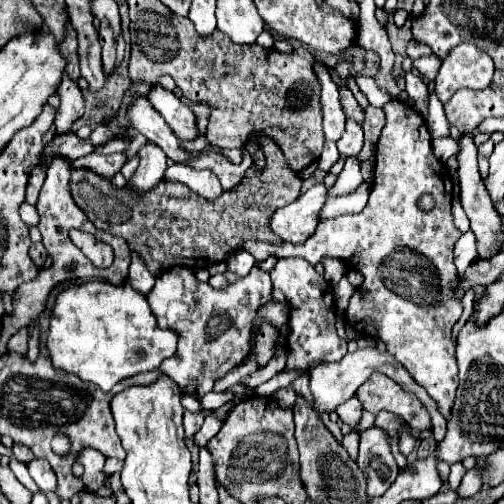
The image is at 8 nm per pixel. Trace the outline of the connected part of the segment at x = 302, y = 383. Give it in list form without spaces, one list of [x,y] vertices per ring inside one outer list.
[[[304,374],[295,379],[291,385],[294,387],[296,393],[301,394],[309,403],[314,402],[314,398],[309,389],[309,375]]]

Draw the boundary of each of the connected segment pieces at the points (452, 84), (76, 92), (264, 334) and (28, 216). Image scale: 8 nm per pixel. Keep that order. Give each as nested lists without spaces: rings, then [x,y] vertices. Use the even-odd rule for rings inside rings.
[[[458,44],[442,60],[442,66],[436,76],[434,92],[442,102],[448,102],[450,96],[460,88],[482,90],[490,86],[494,76],[494,62],[486,52],[474,44]]]
[[[64,74],[64,78],[62,78],[58,96],[62,100],[62,106],[56,112],[54,124],[56,124],[56,134],[64,134],[64,132],[70,132],[72,122],[84,114],[84,98],[82,98],[78,84],[72,82],[68,78],[68,74]]]
[[[266,322],[260,326],[260,336],[256,340],[256,358],[260,366],[266,366],[268,360],[274,356],[272,350],[274,350],[276,338],[278,338],[278,330],[272,324]]]
[[[23,202],[19,208],[19,214],[24,223],[27,224],[27,226],[37,226],[39,222],[39,217],[35,206],[32,206],[27,202]],[[35,222],[36,225],[31,225],[35,224]]]

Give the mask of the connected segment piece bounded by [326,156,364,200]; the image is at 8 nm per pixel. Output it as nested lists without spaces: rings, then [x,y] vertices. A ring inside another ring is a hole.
[[[352,156],[352,158],[346,158],[346,164],[344,164],[344,170],[338,174],[336,182],[328,188],[328,194],[326,194],[326,200],[328,198],[338,198],[338,196],[346,196],[346,194],[352,194],[364,180],[362,180],[362,162],[358,160],[358,156]]]

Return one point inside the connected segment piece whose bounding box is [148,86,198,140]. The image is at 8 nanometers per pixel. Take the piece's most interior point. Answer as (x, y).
(178, 116)

